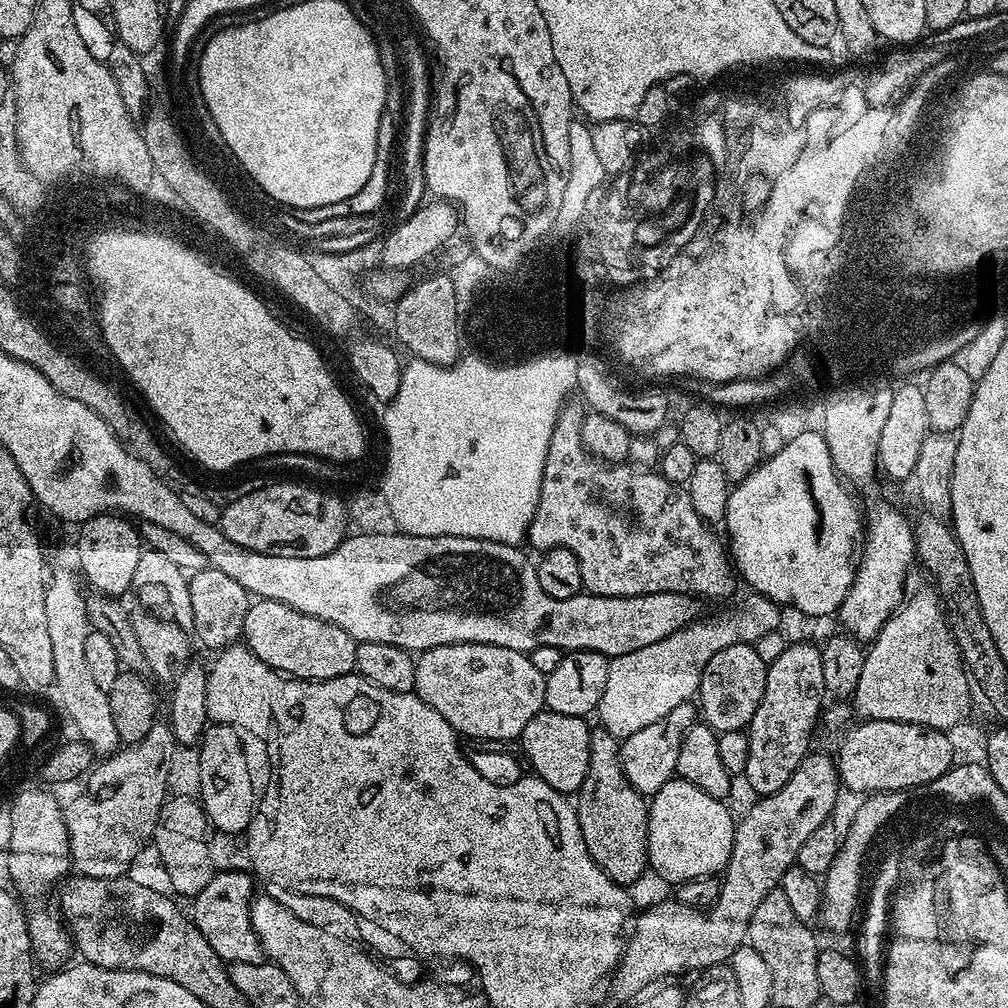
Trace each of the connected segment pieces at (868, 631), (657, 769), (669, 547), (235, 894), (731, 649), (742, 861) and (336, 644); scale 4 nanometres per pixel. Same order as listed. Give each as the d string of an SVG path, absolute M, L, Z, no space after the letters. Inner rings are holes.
M884 504L881 508L876 508L866 516L866 535L862 540L862 551L858 556L858 563L854 568L852 585L845 598L838 607L838 617L845 633L861 642L871 642L875 640L877 634L882 630L882 626L887 622L896 609L904 603L906 591L904 583L908 580L908 571L912 568L912 559L917 559L916 533L911 519L907 520L902 513L890 505Z
M691 703L680 704L656 722L638 730L622 740L620 761L624 767L626 778L645 798L655 796L667 780L676 776L678 766L678 750L682 746L684 736L697 723L698 712Z
M568 402L560 409L560 417L556 420L554 434L544 463L540 502L536 507L532 525L528 527L527 543L530 542L534 547L542 548L541 550L565 548L572 551L574 558L580 563L583 587L593 596L645 596L646 594L658 594L659 592L683 592L693 598L730 595L734 568L726 555L725 545L724 548L720 545L719 538L712 533L715 531L705 524L703 518L698 514L698 510L694 510L694 502L690 502L687 491L683 487L671 484L666 477L660 475L659 471L638 468L628 462L601 462L597 457L593 456L588 451L588 447L582 442L582 424L586 415L586 408L583 403L580 404ZM615 516L620 516L620 528L624 532L608 532L608 523Z
M217 871L200 894L195 897L196 905L193 906L192 912L190 911L190 916L196 929L206 938L206 942L210 942L210 946L219 954L221 960L232 964L242 962L259 964L262 960L262 952L259 947L254 946L258 939L252 925L253 877L247 871L245 872Z
M736 643L714 654L705 664L698 691L698 708L702 713L703 723L717 734L747 729L766 690L768 665L751 643Z
M812 750L804 756L782 790L757 799L733 831L731 857L724 871L723 901L730 906L744 906L743 917L752 917L762 898L772 892L784 872L793 867L806 838L829 821L839 791L839 769L835 759L826 752Z
M277 600L249 603L242 636L246 647L266 666L297 680L329 680L356 672L357 641L346 630Z

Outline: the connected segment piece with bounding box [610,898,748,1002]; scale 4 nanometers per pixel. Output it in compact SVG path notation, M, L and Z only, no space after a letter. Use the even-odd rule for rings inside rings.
M669 898L659 905L641 911L634 928L629 931L624 952L610 980L610 992L616 999L630 1002L644 991L666 978L685 971L698 972L714 965L727 963L734 950L741 947L748 934L743 919L730 921L714 918L703 909L688 907Z

